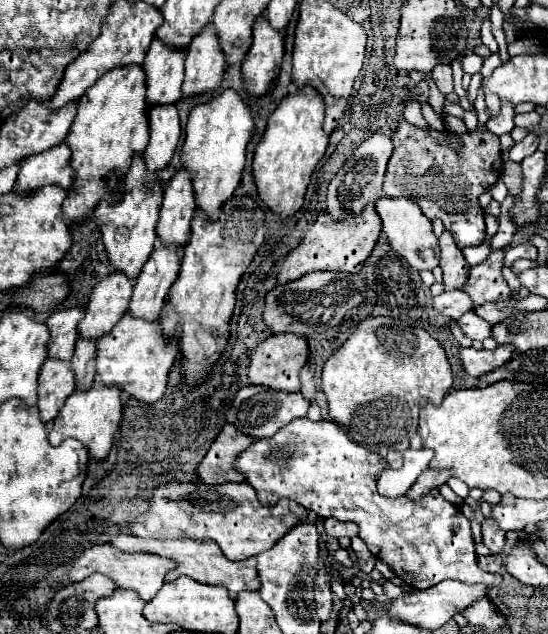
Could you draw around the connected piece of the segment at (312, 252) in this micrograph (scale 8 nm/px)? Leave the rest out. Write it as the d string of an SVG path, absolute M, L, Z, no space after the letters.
M373 204L365 206L361 216L349 214L349 218L341 218L337 222L333 222L333 218L329 218L325 214L319 216L313 222L313 226L309 228L309 232L305 234L305 238L301 240L301 244L285 256L285 262L277 276L277 284L297 280L303 274L317 272L317 270L337 270L337 272L347 272L347 274L359 272L363 262L371 254L371 250L379 238L379 232L381 232L381 218L377 218Z

